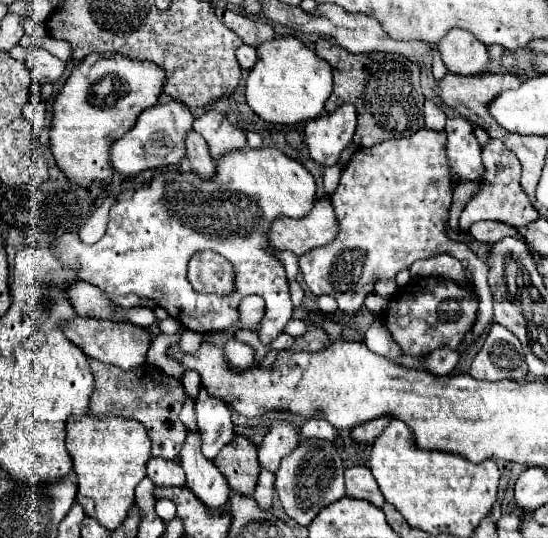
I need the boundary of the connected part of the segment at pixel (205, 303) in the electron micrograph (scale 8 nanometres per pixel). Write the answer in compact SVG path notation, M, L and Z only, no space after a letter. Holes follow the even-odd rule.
M245 148L245 150L237 150L237 152L231 152L231 154L223 156L223 158L217 162L217 174L215 174L213 180L201 180L201 178L199 178L197 174L193 174L193 172L187 172L187 174L177 172L177 170L173 170L173 172L171 172L171 170L167 170L167 172L157 172L155 178L151 180L151 184L145 186L145 188L141 188L141 190L137 190L131 200L119 200L119 202L115 202L115 204L111 206L109 226L107 226L105 236L103 236L99 242L87 246L87 244L83 244L83 242L79 240L79 234L69 234L69 232L67 232L67 234L61 234L59 238L55 238L55 240L51 242L51 246L53 246L55 258L57 258L65 268L75 270L79 280L89 282L89 284L93 284L93 286L97 286L97 288L101 288L101 290L105 290L105 292L109 292L109 294L137 294L137 296L151 298L151 300L157 302L157 306L165 308L165 310L169 312L169 316L173 316L175 320L179 320L185 328L191 328L191 330L201 332L201 334L213 332L213 330L229 330L229 328L237 322L237 318L239 318L239 312L237 312L239 302L241 302L245 296L249 296L249 294L257 294L257 296L261 296L261 298L267 302L267 312L265 312L265 318L261 320L261 328L259 328L257 334L259 334L259 340L261 340L263 344L271 344L271 342L283 332L285 324L291 320L291 316L293 316L293 304L291 304L291 294L289 294L289 282L287 282L287 276L285 276L285 268L283 268L283 264L281 264L275 256L271 256L271 254L267 252L267 248L269 248L269 244L267 244L267 230L269 230L269 224L271 224L275 218L279 218L279 216L289 216L289 218L303 218L303 216L307 216L309 210L313 208L315 198L317 198L315 178L313 178L311 172L307 172L299 162L291 160L289 156L285 156L283 152L279 152L277 148L257 148L257 150ZM201 250L219 252L219 254L223 254L229 262L233 262L233 266L235 266L235 292L233 292L233 294L229 294L229 296L199 294L199 292L195 292L195 290L191 288L191 284L189 284L189 280L187 280L187 262L189 262L189 258L191 258L195 252L201 252Z

